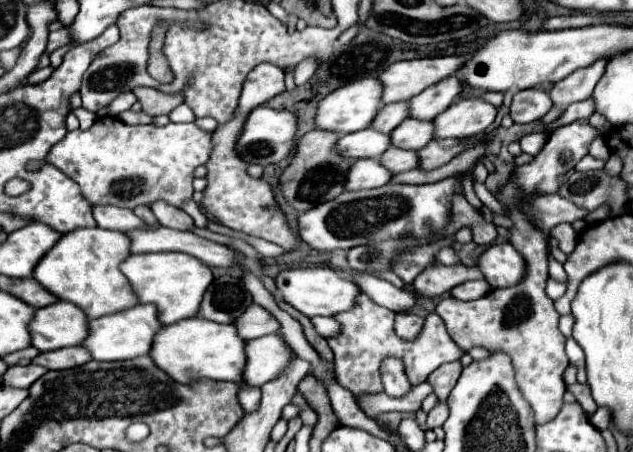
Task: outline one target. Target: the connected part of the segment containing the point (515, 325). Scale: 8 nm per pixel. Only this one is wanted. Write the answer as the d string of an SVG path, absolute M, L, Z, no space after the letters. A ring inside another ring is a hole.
M516 206L508 210L512 228L510 228L510 244L526 258L526 278L516 286L492 290L488 296L472 302L456 300L444 296L438 306L436 314L444 320L450 338L462 348L470 350L472 346L482 346L486 350L504 350L512 358L516 384L532 406L536 424L544 424L552 420L560 406L562 394L566 392L566 384L562 374L568 366L568 356L564 350L566 338L558 328L560 314L554 308L554 302L546 296L546 282L548 282L548 238L544 230L538 230L528 214Z

